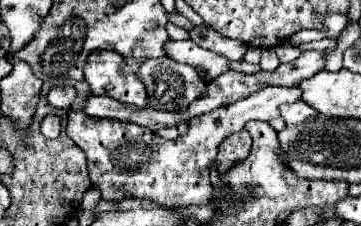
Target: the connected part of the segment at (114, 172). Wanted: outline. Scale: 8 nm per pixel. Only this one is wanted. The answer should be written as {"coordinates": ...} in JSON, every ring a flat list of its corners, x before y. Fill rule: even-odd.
{"coordinates":[[265,87,263,91,249,95,247,99,241,99,239,103,221,107,219,111,209,111,207,115,199,115,189,119,189,129,187,133,181,133,173,141,165,141,157,133,151,133,147,127,141,127,137,123,127,123,119,119,95,119,89,115,83,115,83,111,69,111,69,121,67,121,67,135,85,151,87,163,89,163,89,177,93,187,101,191,101,199,123,199,123,197,135,197,135,199,149,199,155,201,163,207,183,207,183,205,203,205,211,201,211,165,217,157,217,147,221,145,223,139,229,135,241,131,247,121,257,119,257,121,271,121,279,117,279,105,283,103,295,103,299,101,299,87],[111,191,119,191,121,197,111,197]]}

